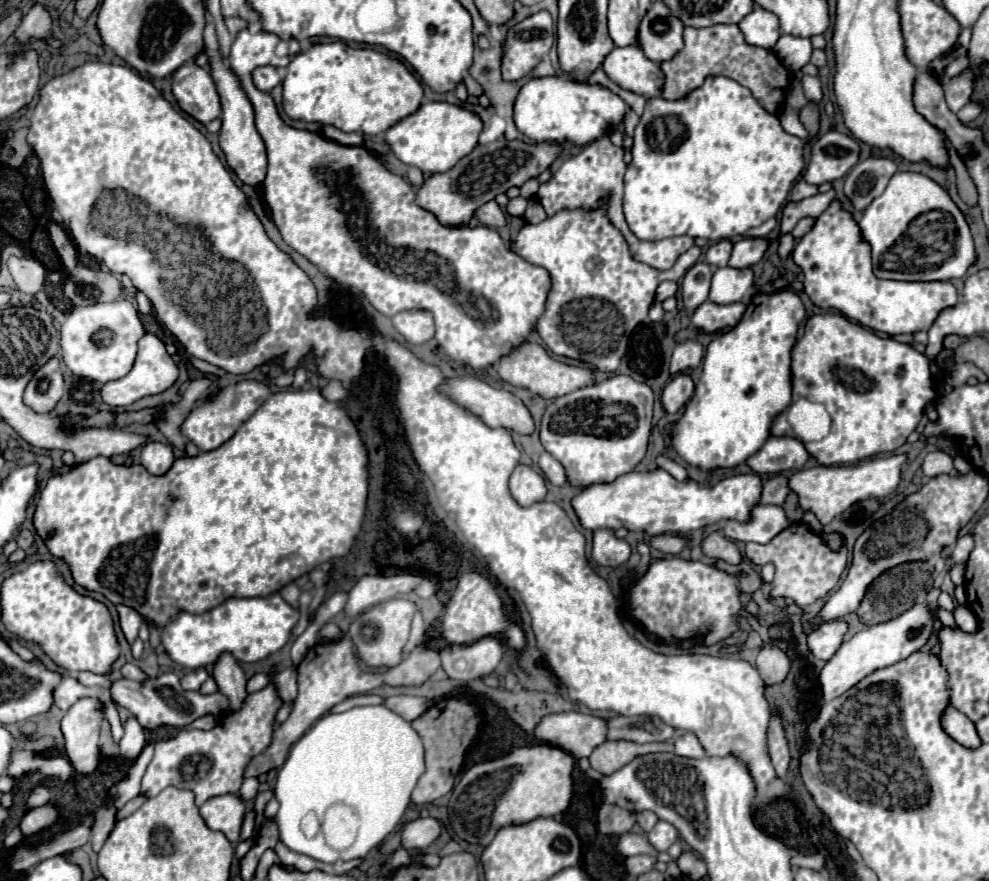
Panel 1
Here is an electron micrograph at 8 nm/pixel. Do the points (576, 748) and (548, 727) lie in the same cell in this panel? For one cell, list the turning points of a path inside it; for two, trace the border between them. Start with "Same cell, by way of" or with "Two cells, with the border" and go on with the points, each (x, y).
Same cell, by way of (563, 735)

